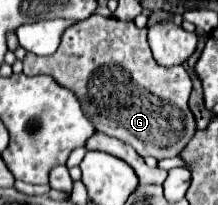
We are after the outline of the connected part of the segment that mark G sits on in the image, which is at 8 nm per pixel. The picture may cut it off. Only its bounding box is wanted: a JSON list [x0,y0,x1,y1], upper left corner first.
[23,16,197,160]

